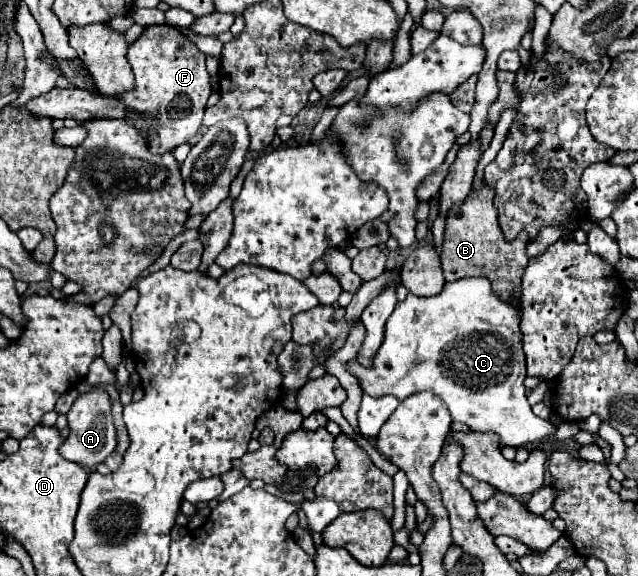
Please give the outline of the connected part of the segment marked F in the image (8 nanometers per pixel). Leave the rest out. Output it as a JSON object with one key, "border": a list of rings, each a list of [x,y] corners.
{"border":[[[150,25],[128,47],[128,63],[136,75],[136,87],[122,101],[132,111],[158,115],[156,135],[146,135],[150,151],[166,153],[182,143],[188,143],[200,129],[206,101],[212,93],[210,75],[206,71],[206,55],[196,49],[180,31],[170,25]]]}

